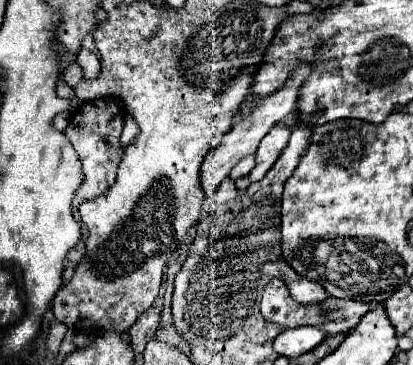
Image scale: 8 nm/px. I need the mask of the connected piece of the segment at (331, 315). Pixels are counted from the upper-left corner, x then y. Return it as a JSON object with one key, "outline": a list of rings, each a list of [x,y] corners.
{"outline":[[[275,278],[265,286],[265,292],[261,296],[261,314],[267,322],[275,322],[281,324],[285,328],[293,328],[293,326],[323,326],[323,332],[327,338],[333,338],[337,334],[349,334],[351,330],[355,330],[355,326],[361,322],[363,314],[367,314],[369,304],[367,302],[359,302],[359,300],[339,300],[339,298],[325,298],[319,304],[309,304],[303,306],[299,304],[291,294],[289,288],[285,286],[283,280]]]}

